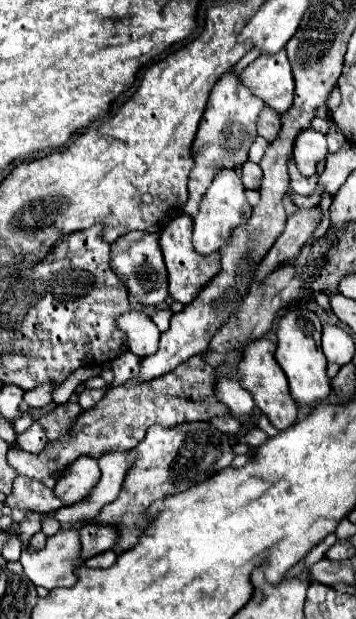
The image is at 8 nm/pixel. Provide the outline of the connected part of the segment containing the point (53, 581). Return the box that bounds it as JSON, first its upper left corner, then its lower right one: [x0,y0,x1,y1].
[21,530,79,590]

